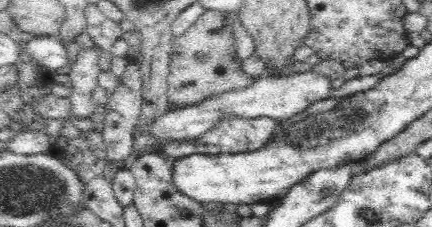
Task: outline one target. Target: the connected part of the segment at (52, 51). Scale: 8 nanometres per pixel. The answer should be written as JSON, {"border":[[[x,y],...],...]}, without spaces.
{"border":[[[54,36],[32,37],[27,42],[18,44],[20,52],[26,52],[49,73],[67,64],[65,47]]]}

